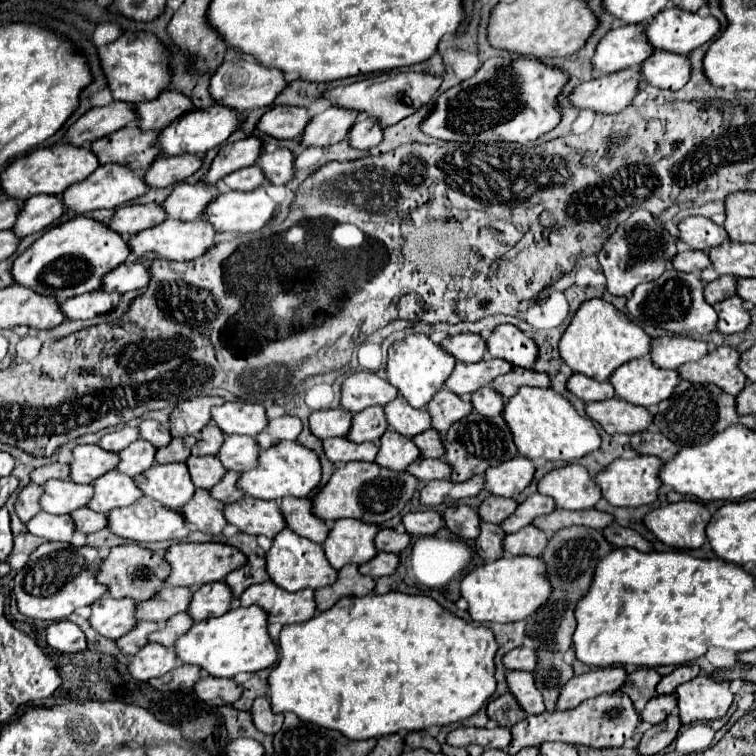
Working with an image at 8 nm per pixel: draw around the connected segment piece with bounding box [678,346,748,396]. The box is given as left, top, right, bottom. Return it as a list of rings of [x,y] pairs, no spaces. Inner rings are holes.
[[[720,346],[712,352],[708,352],[698,362],[688,362],[680,366],[682,380],[690,382],[702,382],[702,384],[718,384],[724,392],[730,392],[732,396],[738,396],[738,392],[746,386],[748,378],[740,370],[740,352],[732,346]]]

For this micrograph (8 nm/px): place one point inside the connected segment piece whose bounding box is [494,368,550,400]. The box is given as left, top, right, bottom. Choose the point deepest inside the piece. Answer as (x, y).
(509, 384)

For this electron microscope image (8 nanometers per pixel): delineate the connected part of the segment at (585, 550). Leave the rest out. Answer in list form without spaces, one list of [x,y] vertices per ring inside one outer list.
[[[570,526],[570,528],[558,530],[554,536],[550,536],[550,542],[548,542],[546,550],[542,552],[542,558],[546,560],[546,566],[550,568],[550,582],[554,582],[554,596],[548,600],[548,604],[544,604],[538,612],[532,614],[534,624],[528,624],[526,632],[530,638],[540,642],[540,648],[538,648],[540,660],[534,670],[534,678],[536,678],[538,690],[544,696],[544,704],[546,704],[548,712],[556,710],[556,700],[562,692],[562,686],[566,684],[566,680],[570,680],[574,676],[574,668],[564,662],[564,654],[572,646],[570,638],[576,628],[574,608],[576,608],[578,600],[582,596],[586,596],[586,592],[590,590],[594,570],[596,570],[600,558],[610,554],[612,550],[614,550],[614,546],[604,538],[604,534],[600,530]]]

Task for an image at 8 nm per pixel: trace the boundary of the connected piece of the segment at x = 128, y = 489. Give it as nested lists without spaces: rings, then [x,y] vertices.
[[[118,470],[94,480],[94,490],[96,492],[88,504],[94,512],[110,512],[112,508],[134,504],[144,496],[132,478]]]

